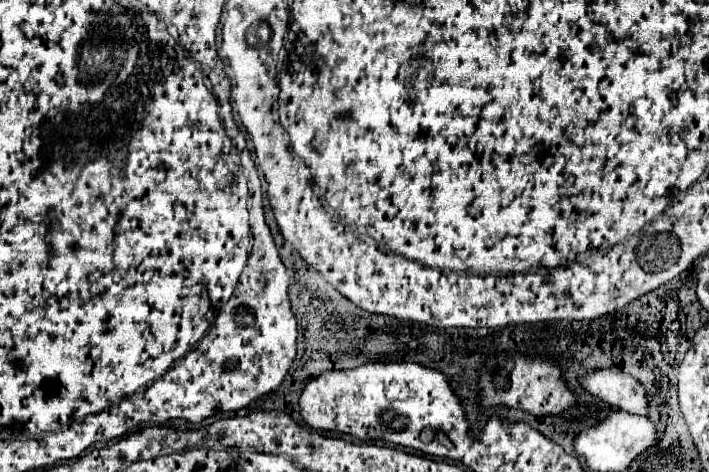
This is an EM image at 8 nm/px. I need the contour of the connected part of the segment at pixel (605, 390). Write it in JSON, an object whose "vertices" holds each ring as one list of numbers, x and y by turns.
{"vertices":[[594,371,582,379,582,387,592,397,632,415,646,417,650,413,650,401,644,385,622,371]]}

